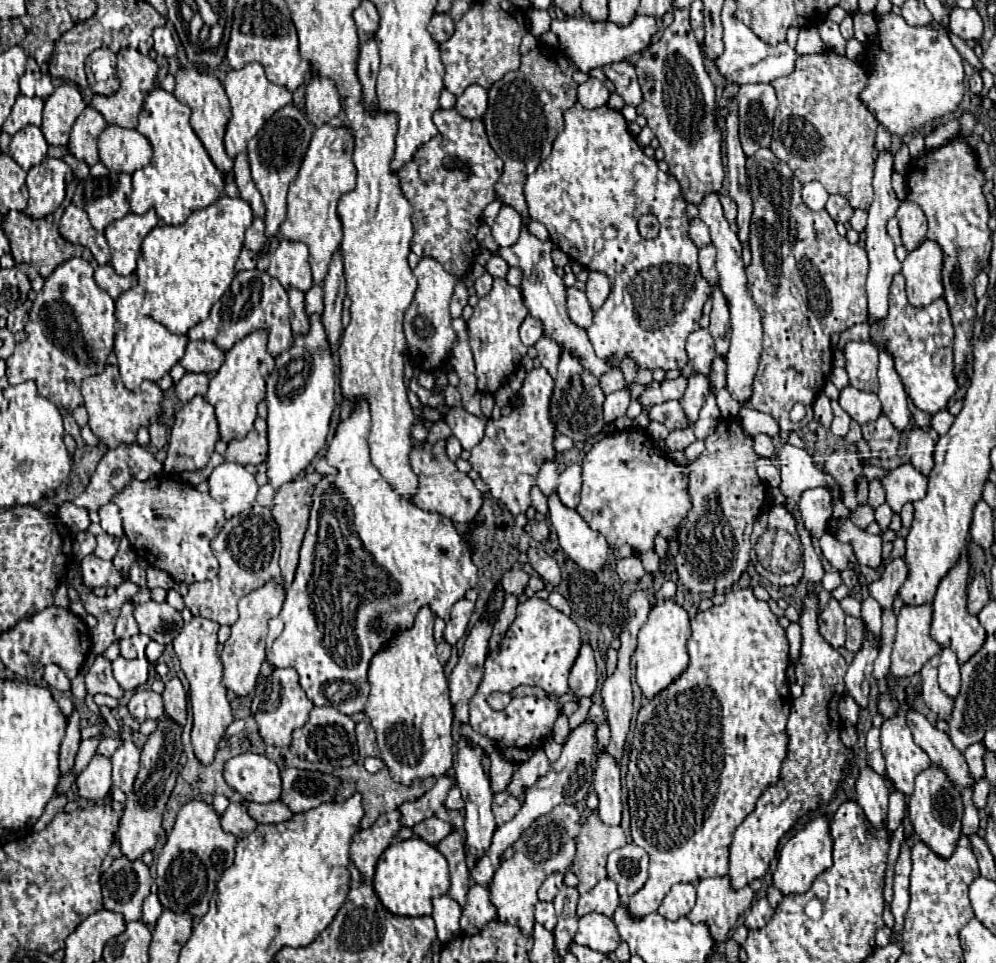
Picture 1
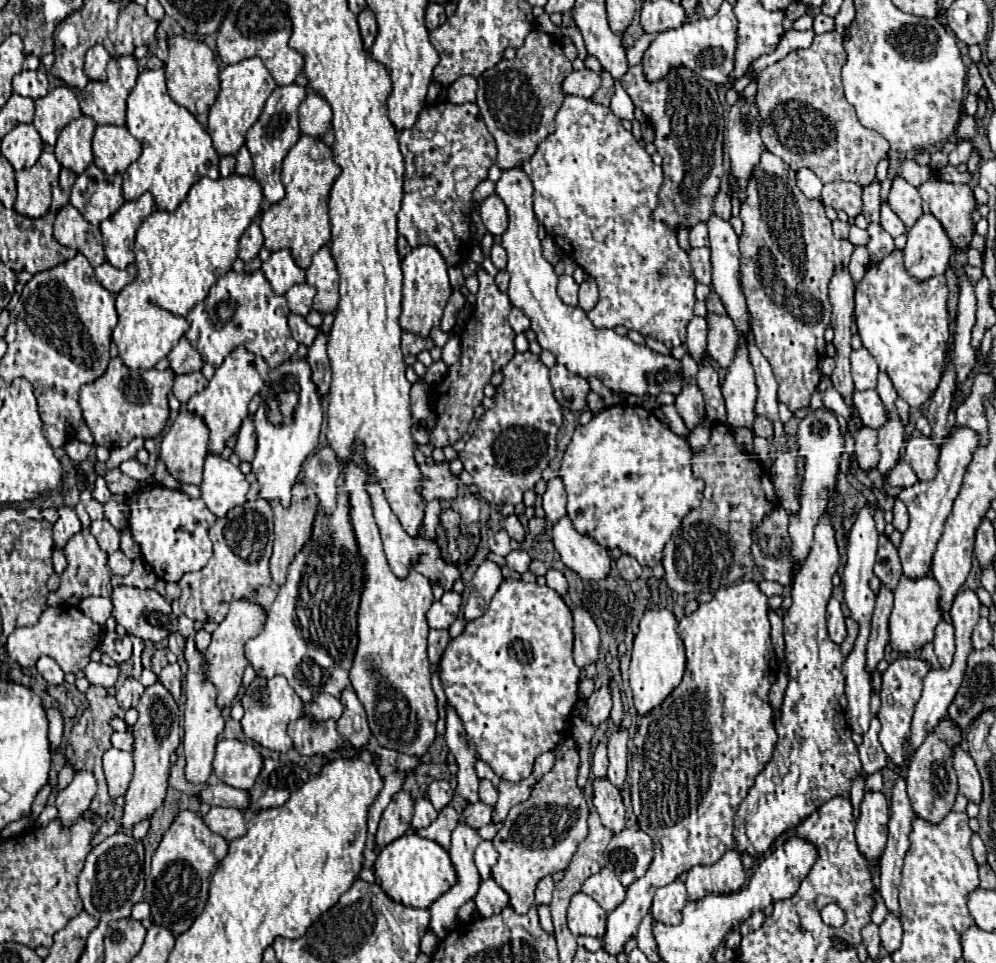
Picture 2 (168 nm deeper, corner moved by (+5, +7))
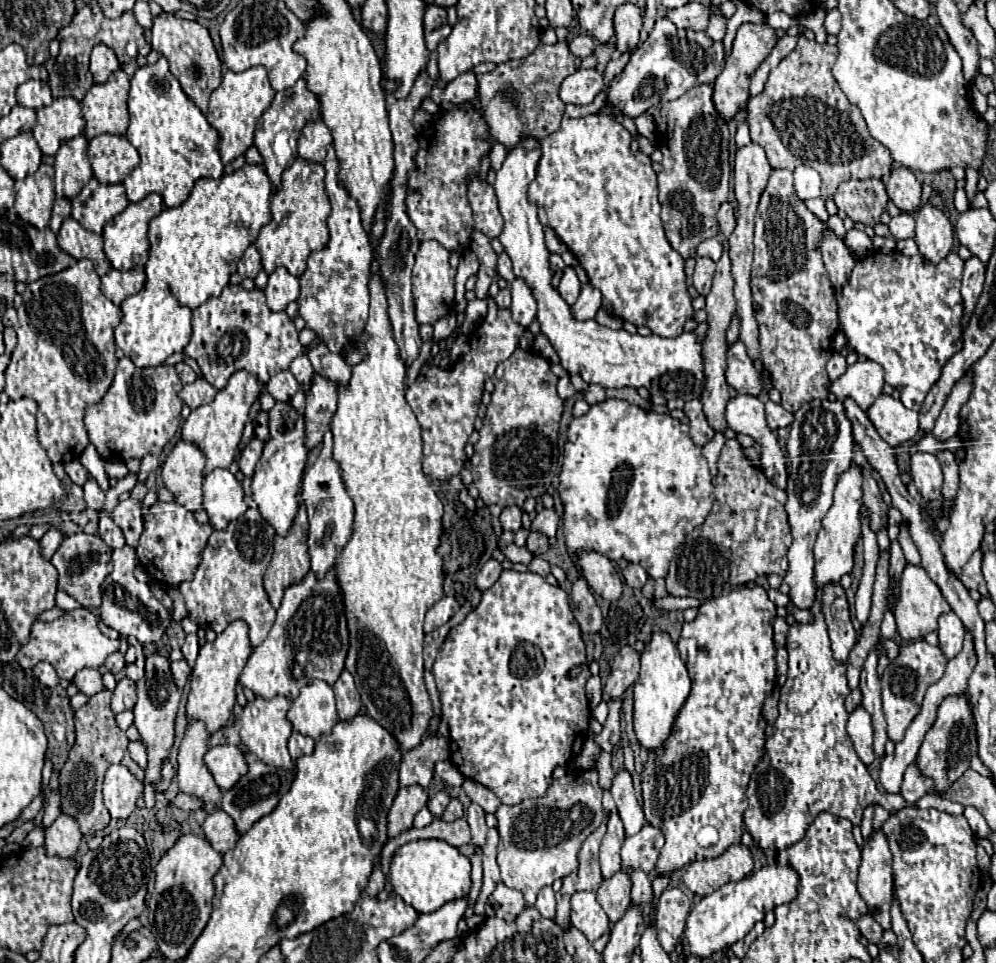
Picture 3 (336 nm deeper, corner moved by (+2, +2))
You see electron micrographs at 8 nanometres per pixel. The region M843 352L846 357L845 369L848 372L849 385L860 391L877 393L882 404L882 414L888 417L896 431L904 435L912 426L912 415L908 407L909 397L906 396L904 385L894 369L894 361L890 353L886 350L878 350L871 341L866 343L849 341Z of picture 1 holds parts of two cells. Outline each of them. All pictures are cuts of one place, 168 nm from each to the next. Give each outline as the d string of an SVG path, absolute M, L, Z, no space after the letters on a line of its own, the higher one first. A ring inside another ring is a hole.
M849 341L843 349L846 357L845 369L849 376L849 385L860 391L877 393L879 379L879 350L873 343Z
M879 350L879 367L877 376L879 390L877 392L882 404L882 414L892 422L894 429L904 435L912 426L912 415L908 407L909 397L896 369L890 353Z

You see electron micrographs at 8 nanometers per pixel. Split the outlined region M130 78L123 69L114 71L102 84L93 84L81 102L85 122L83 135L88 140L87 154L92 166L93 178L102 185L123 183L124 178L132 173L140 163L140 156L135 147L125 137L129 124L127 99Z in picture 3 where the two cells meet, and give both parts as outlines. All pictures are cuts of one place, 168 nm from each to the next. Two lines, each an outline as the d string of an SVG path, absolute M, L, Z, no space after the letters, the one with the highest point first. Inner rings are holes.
M123 69L114 71L108 80L102 84L93 84L81 102L81 110L85 122L83 135L92 139L97 135L122 135L125 136L129 124L129 110L127 99L130 88L130 78Z
M97 135L88 140L87 146L88 159L92 166L93 178L97 179L102 185L115 185L123 183L124 178L132 173L140 163L140 156L135 147L131 145L128 138L122 135Z

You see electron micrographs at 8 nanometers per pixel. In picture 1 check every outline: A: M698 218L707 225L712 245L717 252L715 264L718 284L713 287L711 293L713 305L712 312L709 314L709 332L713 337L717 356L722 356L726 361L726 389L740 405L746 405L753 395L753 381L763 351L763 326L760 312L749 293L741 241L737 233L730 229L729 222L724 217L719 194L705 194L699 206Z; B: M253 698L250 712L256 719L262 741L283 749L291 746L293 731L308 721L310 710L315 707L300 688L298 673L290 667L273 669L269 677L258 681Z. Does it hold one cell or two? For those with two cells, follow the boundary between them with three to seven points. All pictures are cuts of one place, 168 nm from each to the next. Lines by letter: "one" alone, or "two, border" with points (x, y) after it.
A: two, border (717, 284), (727, 303), (729, 313), (730, 342), (725, 357)
B: one

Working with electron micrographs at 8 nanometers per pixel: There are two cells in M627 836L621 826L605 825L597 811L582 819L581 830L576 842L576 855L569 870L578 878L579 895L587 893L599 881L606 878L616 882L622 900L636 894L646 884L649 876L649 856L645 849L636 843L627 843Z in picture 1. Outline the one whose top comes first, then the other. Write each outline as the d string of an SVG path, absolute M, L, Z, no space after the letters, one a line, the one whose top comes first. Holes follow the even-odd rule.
M597 811L582 819L576 842L576 855L569 870L578 878L579 895L587 893L599 881L607 878L608 854L626 844L625 831L621 826L605 825Z
M627 843L608 854L607 878L616 882L622 900L636 894L649 876L649 856L636 843Z

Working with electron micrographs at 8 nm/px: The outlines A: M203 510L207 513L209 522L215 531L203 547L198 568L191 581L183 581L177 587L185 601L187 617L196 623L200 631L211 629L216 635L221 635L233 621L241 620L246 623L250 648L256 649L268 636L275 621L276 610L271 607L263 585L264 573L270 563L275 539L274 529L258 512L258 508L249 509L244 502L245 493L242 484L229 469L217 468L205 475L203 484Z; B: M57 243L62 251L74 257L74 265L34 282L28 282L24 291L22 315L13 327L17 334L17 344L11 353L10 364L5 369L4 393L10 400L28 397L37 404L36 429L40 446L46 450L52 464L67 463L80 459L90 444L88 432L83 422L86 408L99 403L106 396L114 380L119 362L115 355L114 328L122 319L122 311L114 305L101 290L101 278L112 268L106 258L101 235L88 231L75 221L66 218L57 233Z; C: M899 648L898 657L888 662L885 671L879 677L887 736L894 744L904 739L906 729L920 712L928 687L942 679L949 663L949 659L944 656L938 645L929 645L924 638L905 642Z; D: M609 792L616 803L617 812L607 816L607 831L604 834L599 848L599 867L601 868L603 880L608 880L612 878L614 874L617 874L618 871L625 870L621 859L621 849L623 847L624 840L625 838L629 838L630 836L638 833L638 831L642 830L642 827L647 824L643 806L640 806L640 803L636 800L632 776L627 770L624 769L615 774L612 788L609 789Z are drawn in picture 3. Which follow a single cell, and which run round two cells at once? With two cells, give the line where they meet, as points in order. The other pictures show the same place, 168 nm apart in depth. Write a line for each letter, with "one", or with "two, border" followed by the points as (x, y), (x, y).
A: two, border (248, 507), (242, 514), (232, 520), (225, 529), (215, 530)
B: two, border (77, 260), (79, 258), (87, 258), (93, 264), (93, 268), (100, 278)
C: one
D: two, border (617, 811), (622, 824), (625, 837)

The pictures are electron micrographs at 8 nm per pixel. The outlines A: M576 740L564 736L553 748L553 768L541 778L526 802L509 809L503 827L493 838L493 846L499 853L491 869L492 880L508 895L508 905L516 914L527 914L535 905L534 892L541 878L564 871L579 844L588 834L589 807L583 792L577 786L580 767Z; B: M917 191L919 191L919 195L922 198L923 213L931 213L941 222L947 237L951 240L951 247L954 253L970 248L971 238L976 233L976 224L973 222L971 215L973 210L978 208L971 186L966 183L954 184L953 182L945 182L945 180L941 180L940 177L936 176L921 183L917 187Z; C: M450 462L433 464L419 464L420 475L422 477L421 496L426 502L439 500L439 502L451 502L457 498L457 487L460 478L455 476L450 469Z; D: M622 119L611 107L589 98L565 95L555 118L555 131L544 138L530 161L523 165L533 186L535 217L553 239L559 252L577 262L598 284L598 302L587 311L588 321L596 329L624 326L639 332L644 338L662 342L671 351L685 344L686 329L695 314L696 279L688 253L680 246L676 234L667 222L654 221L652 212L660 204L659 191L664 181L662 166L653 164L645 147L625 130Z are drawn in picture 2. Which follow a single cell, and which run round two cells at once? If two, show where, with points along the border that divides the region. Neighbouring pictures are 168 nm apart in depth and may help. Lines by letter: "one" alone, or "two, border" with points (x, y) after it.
A: one
B: one
C: one
D: one

